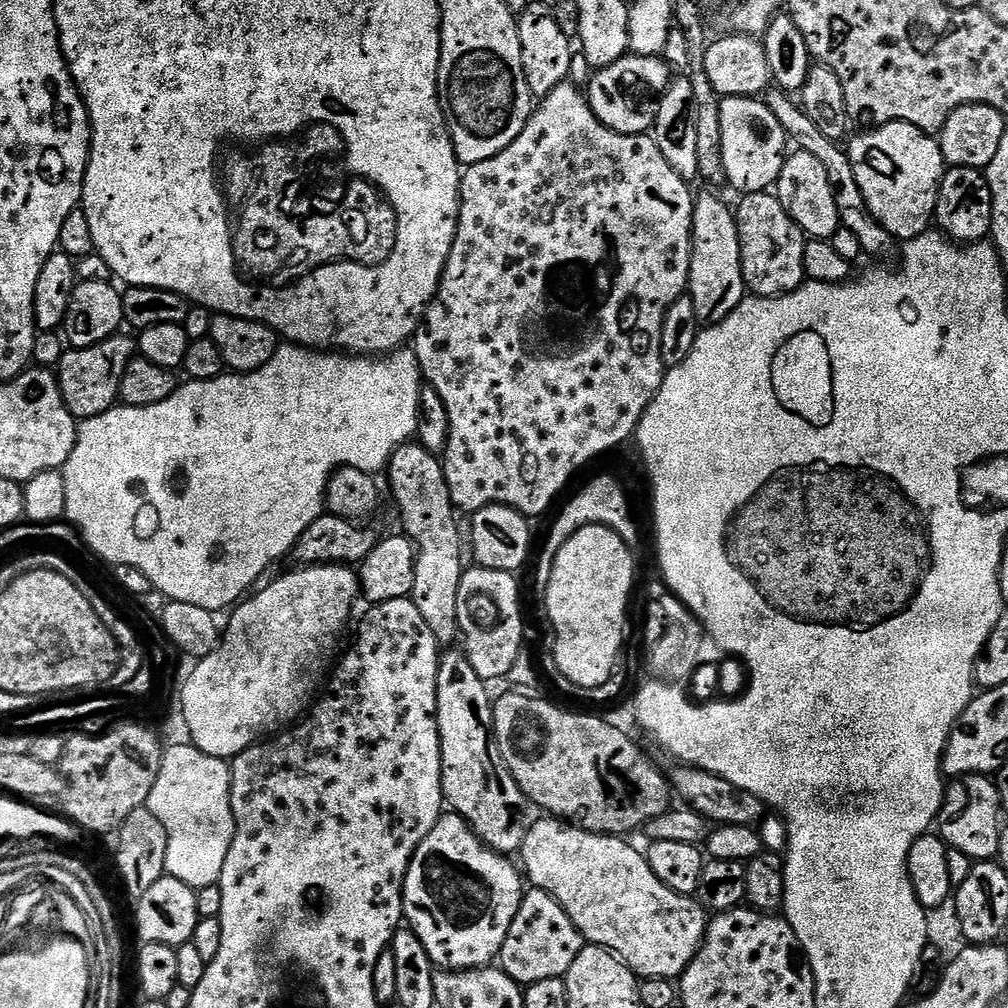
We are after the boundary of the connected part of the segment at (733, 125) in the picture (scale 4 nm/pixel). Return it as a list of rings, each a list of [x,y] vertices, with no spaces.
[[[725,96],[720,101],[722,114],[722,162],[726,170],[727,187],[737,188],[737,193],[767,192],[777,183],[786,157],[784,147],[790,144],[790,138],[784,133],[782,122],[770,114],[763,99],[751,96]]]

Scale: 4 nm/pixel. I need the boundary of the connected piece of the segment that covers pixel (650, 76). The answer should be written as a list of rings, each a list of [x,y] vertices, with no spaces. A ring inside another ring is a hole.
[[[626,55],[591,75],[586,88],[588,102],[608,129],[631,136],[645,135],[655,127],[658,106],[672,81],[670,71],[668,62],[661,57]]]

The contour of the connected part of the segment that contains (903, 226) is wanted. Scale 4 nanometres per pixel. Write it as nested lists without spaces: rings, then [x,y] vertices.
[[[905,120],[861,132],[864,132],[861,136],[853,135],[847,141],[846,151],[870,214],[874,214],[881,226],[900,242],[929,231],[936,215],[940,179],[946,171],[939,143]]]

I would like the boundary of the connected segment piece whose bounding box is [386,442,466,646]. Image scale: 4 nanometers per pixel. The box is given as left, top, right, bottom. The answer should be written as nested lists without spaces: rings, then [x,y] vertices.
[[[409,442],[404,444],[398,450],[394,450],[394,454],[388,460],[388,467],[386,469],[386,477],[388,476],[388,484],[392,487],[392,496],[396,499],[396,508],[400,511],[400,520],[404,523],[402,528],[403,535],[407,536],[416,546],[416,566],[414,568],[414,590],[410,599],[414,602],[414,606],[418,606],[418,611],[422,613],[422,619],[425,620],[426,626],[430,626],[430,630],[434,630],[434,638],[437,644],[441,646],[452,646],[457,643],[460,636],[460,627],[458,626],[458,582],[462,582],[462,574],[466,570],[466,563],[460,557],[460,528],[456,525],[456,516],[458,517],[457,509],[452,506],[452,499],[450,498],[450,490],[446,482],[446,474],[444,473],[444,466],[441,457],[435,452],[427,452],[419,442]]]

